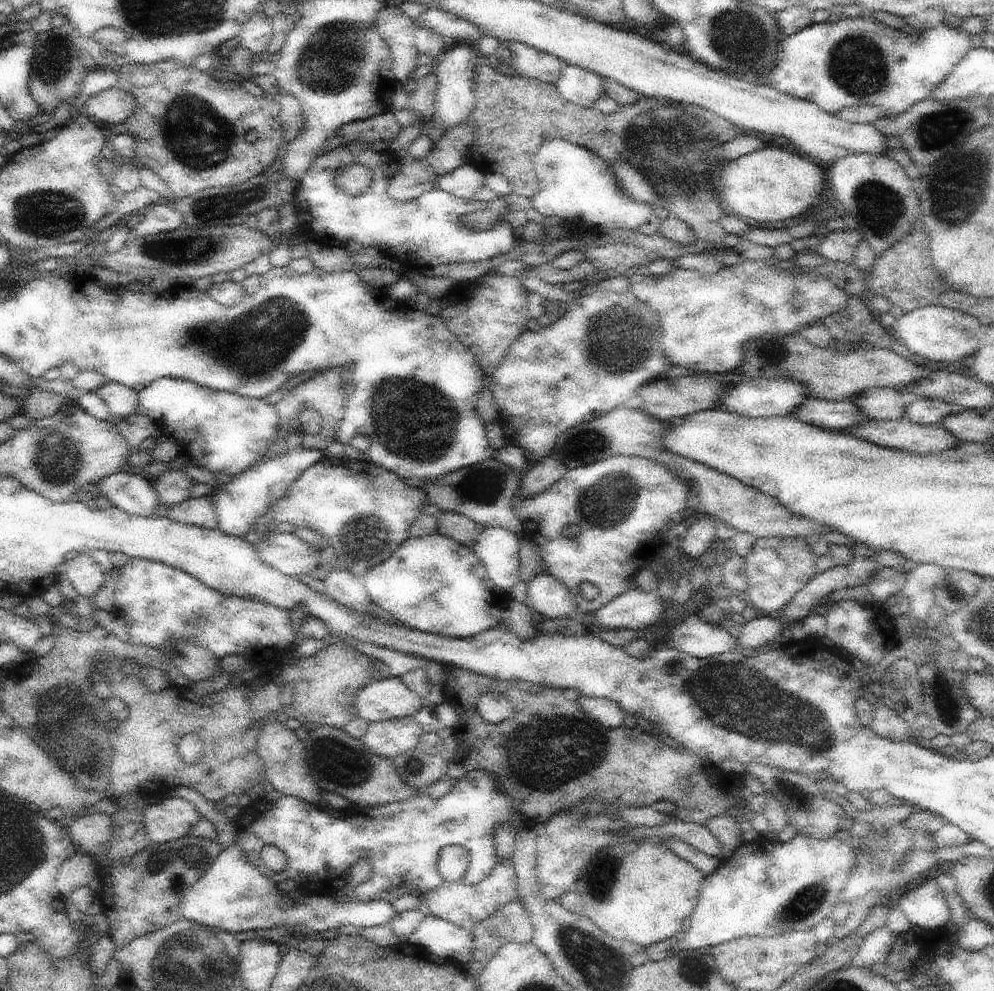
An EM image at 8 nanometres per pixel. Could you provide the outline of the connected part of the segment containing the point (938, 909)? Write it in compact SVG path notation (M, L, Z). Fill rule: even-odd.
M934 877L899 896L897 908L902 910L915 927L932 930L949 926L950 923L948 903Z

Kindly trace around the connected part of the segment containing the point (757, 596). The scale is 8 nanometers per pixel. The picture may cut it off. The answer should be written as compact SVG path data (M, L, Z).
M758 537L754 550L745 558L745 569L748 590L744 595L749 605L760 614L780 616L785 606L806 586L810 579L818 574L816 571L817 556L806 544L805 539L798 537Z

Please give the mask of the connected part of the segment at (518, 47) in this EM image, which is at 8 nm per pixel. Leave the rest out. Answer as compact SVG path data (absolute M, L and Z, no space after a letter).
M520 41L509 43L509 49L511 66L519 77L530 77L556 84L567 65L552 53L544 53Z

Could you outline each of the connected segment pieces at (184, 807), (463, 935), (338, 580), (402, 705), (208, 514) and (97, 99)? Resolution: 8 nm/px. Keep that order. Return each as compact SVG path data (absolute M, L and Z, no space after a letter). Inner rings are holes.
M165 795L158 803L147 807L143 823L148 838L160 844L188 836L192 827L203 818L194 803Z
M428 915L410 936L412 944L424 947L434 956L467 966L473 958L472 931L444 919Z
M341 568L332 569L325 578L324 592L353 611L370 613L371 598L361 578Z
M392 676L367 684L360 691L356 706L359 716L371 723L415 717L427 700L410 690L400 677Z
M211 496L189 498L180 504L163 508L161 512L177 523L199 526L208 530L218 529L218 519Z
M112 87L91 96L84 108L88 116L106 124L125 123L134 114L136 99L124 89Z

